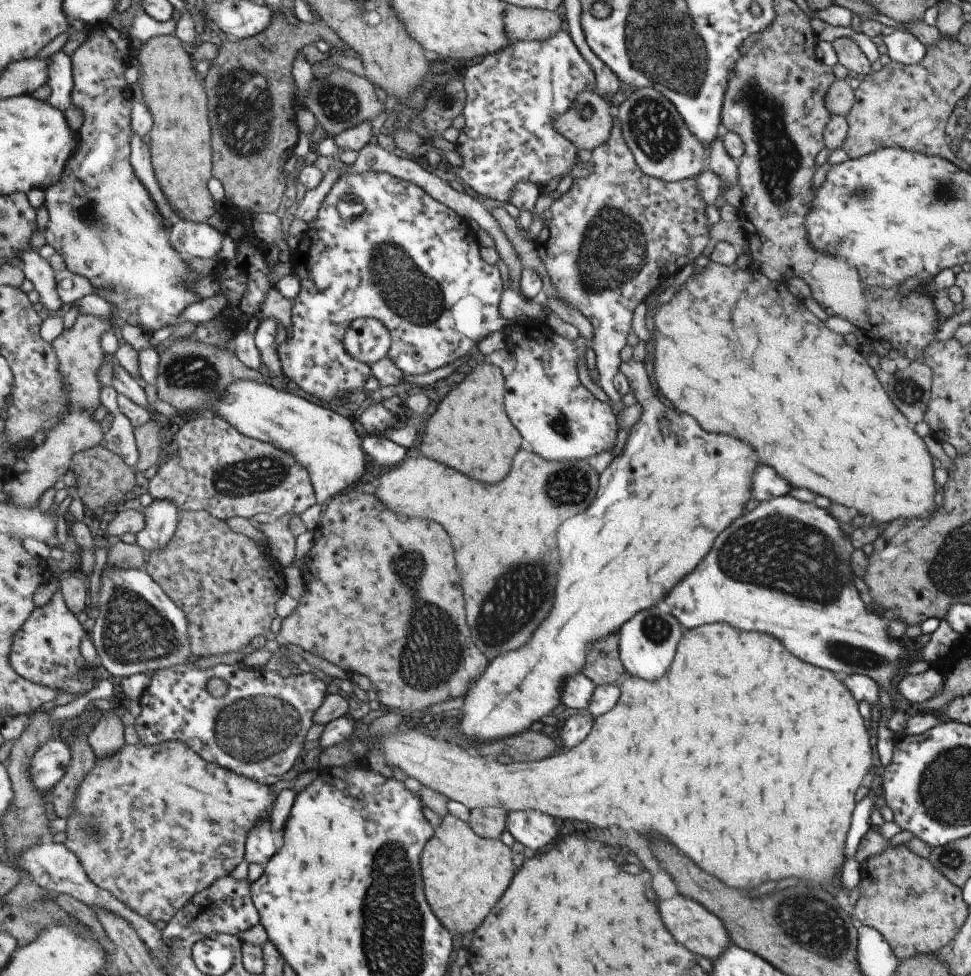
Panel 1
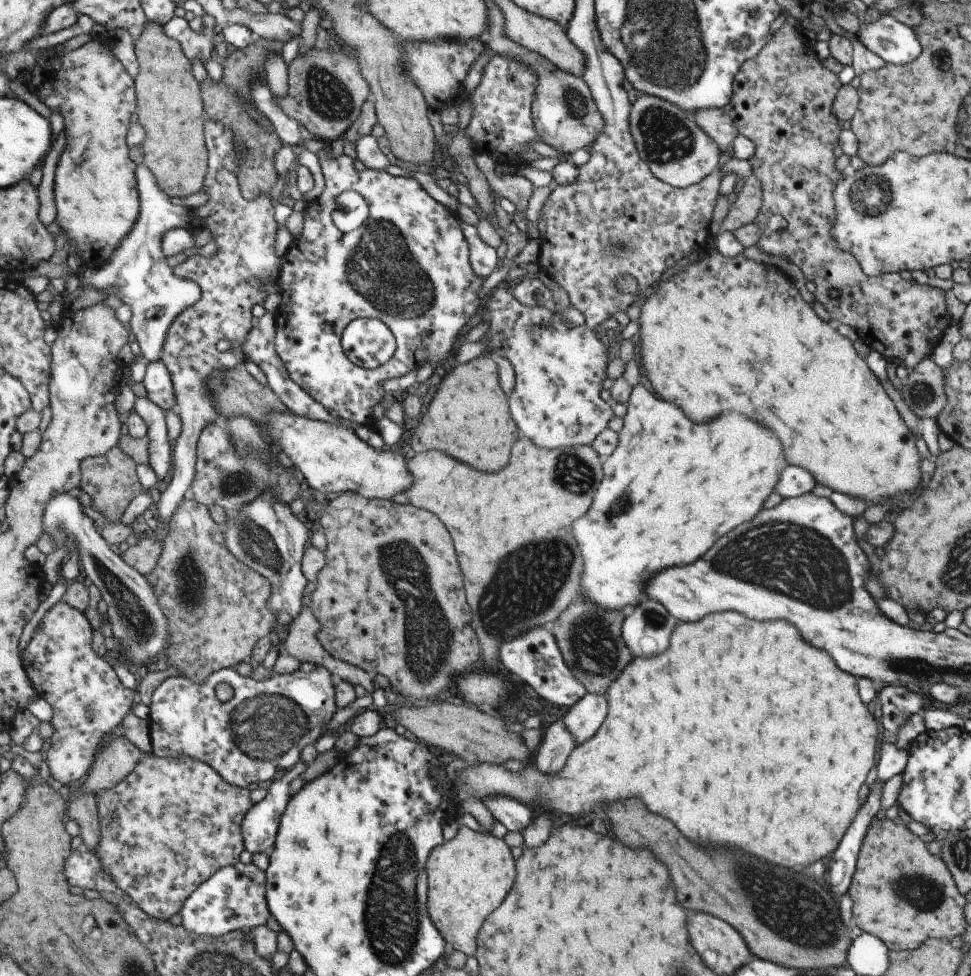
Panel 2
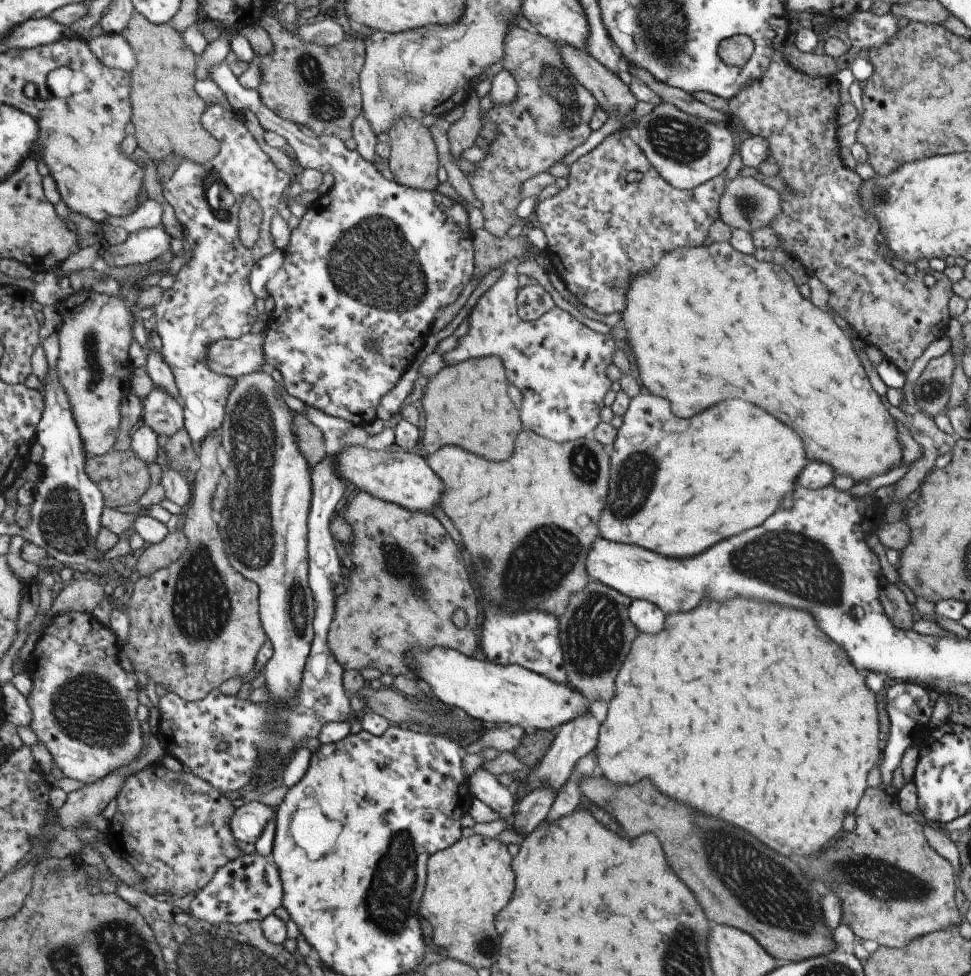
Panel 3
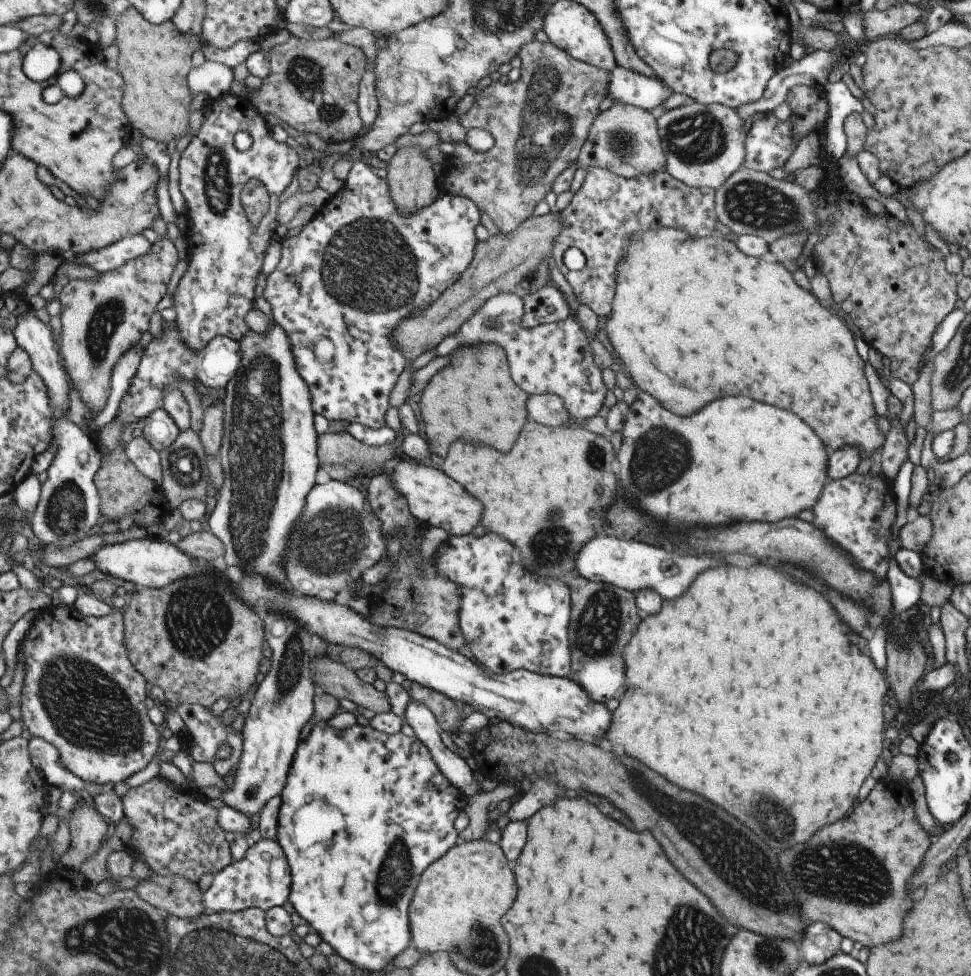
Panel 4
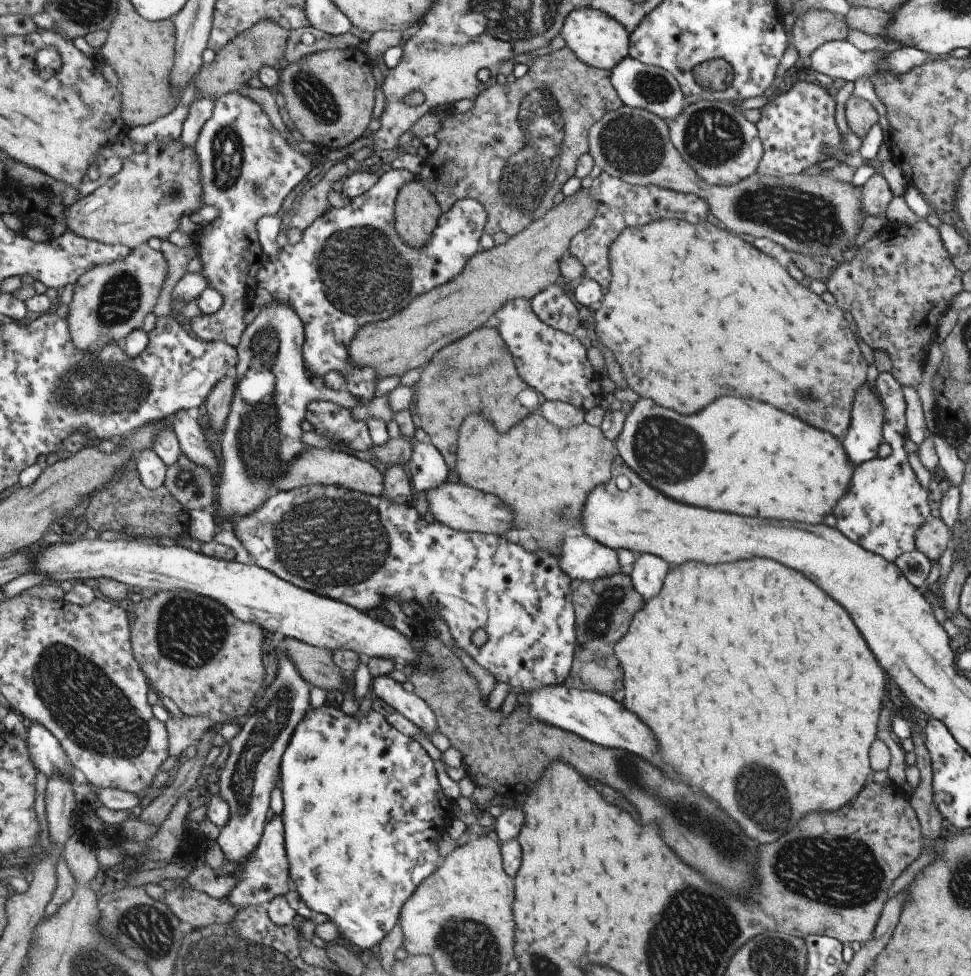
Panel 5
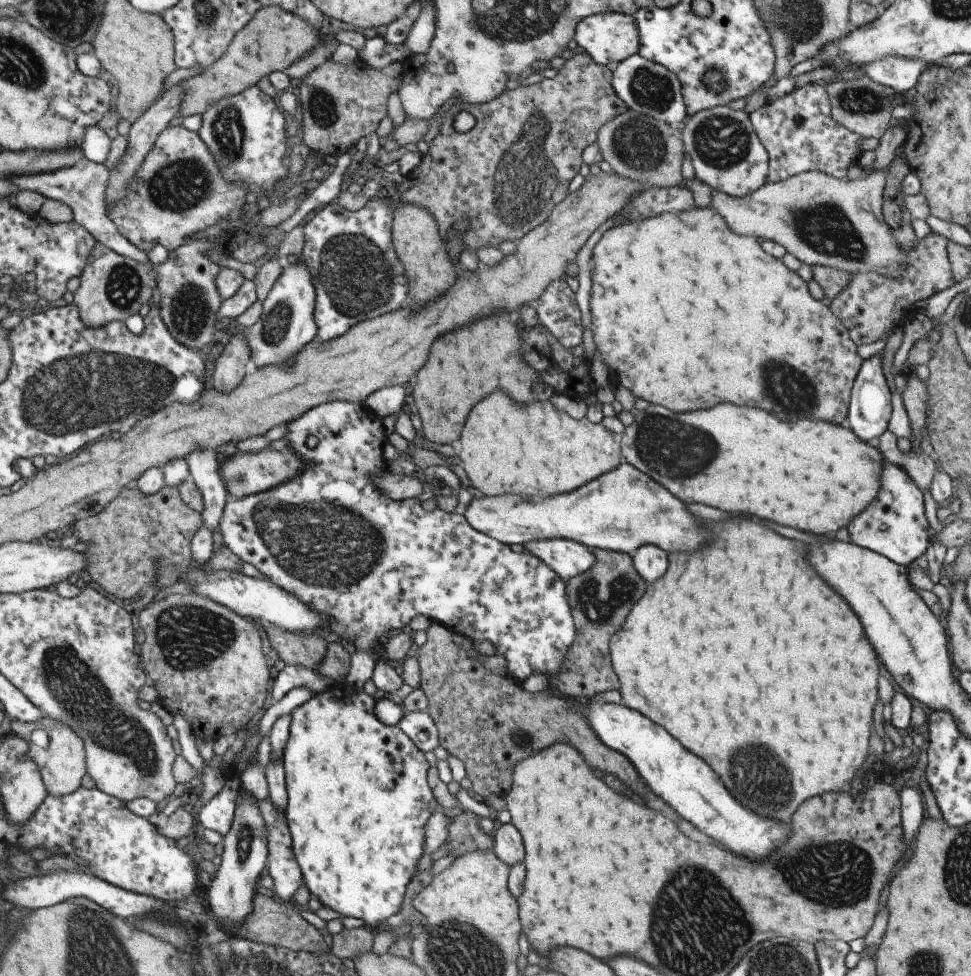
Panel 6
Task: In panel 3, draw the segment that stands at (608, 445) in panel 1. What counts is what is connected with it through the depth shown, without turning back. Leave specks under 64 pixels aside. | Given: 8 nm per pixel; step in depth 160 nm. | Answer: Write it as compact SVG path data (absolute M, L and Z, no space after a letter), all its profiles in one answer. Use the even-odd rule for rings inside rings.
M513 270L503 274L476 301L467 320L467 333L458 338L457 344L444 352L445 364L453 365L468 358L481 358L485 355L498 356L501 359L507 380L523 394L519 408L519 418L523 428L533 430L535 434L553 440L569 442L590 436L596 424L599 424L599 410L603 407L603 396L609 390L610 381L605 368L610 363L615 344L610 333L598 333L590 330L566 311L554 306L548 313L536 321L522 321L516 313L516 292L519 290L517 276Z

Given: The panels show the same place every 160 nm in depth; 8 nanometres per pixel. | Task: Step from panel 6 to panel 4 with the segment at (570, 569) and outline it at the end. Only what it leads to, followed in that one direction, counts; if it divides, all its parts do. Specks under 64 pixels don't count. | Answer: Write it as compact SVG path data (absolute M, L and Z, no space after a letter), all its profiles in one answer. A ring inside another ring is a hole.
M597 535L579 548L573 569L579 576L594 583L610 584L634 593L642 588L653 588L661 598L671 600L685 592L691 580L705 568L719 566L723 560L719 558L703 558L703 556L681 556L671 550L653 548L645 542L636 542L614 535Z

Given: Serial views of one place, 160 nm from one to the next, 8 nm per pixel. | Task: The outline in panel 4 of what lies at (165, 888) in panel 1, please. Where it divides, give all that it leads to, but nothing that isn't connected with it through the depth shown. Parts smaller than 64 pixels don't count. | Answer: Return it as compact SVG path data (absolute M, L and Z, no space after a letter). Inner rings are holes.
M155 777L141 786L129 788L125 794L120 795L123 817L132 829L130 853L133 856L137 854L139 861L146 864L155 875L181 876L196 883L203 874L215 874L232 862L229 852L231 837L216 824L215 807L208 805L209 799L205 795L201 795L202 803L200 795L197 788L179 788L163 777Z

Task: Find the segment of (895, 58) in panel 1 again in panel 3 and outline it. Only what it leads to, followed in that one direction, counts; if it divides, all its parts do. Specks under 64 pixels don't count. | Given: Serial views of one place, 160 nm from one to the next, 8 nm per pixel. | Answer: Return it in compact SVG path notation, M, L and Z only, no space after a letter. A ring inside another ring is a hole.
M857 9L846 16L844 23L849 44L865 50L886 43L902 24L889 12L886 15L876 15L871 11Z

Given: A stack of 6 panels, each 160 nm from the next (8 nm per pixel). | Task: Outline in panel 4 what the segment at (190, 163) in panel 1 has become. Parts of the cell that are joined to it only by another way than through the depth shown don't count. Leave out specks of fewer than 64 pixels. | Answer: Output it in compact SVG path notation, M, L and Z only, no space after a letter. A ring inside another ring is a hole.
M131 7L118 14L113 22L121 60L118 74L125 82L121 109L127 123L143 137L155 142L167 144L171 139L187 135L190 132L188 116L192 95L186 77L192 68L191 55L203 44L200 36L181 34L171 21L153 25Z

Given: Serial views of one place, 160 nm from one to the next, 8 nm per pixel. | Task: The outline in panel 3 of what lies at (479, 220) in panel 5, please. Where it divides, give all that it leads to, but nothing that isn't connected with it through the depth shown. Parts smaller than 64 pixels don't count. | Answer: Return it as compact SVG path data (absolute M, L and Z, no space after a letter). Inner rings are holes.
M225 63L210 68L210 80L221 89L225 94L228 103L234 110L247 108L257 117L261 128L271 130L283 136L286 143L292 148L293 155L299 166L304 169L315 169L321 174L329 172L334 178L332 187L323 195L318 196L307 208L305 214L299 219L297 226L290 230L291 236L285 246L283 253L283 262L281 266L272 274L271 278L265 283L266 291L274 302L273 309L270 311L267 320L267 328L264 332L264 341L261 345L262 357L268 367L277 377L281 378L285 392L298 398L307 407L321 411L323 414L337 417L355 425L362 427L375 420L375 408L379 404L379 398L386 392L389 392L393 384L401 378L402 373L407 369L417 352L424 345L425 339L430 335L430 328L439 312L448 304L451 304L463 286L467 284L472 276L474 265L474 250L472 247L472 231L467 226L467 209L463 205L456 203L451 198L441 194L436 189L424 191L419 189L410 189L405 185L400 185L393 180L387 180L379 173L380 166L367 162L355 149L349 150L340 138L333 135L306 136L297 129L297 125L282 119L273 114L259 98L257 91L244 89L238 81L238 78L231 73L231 70Z

